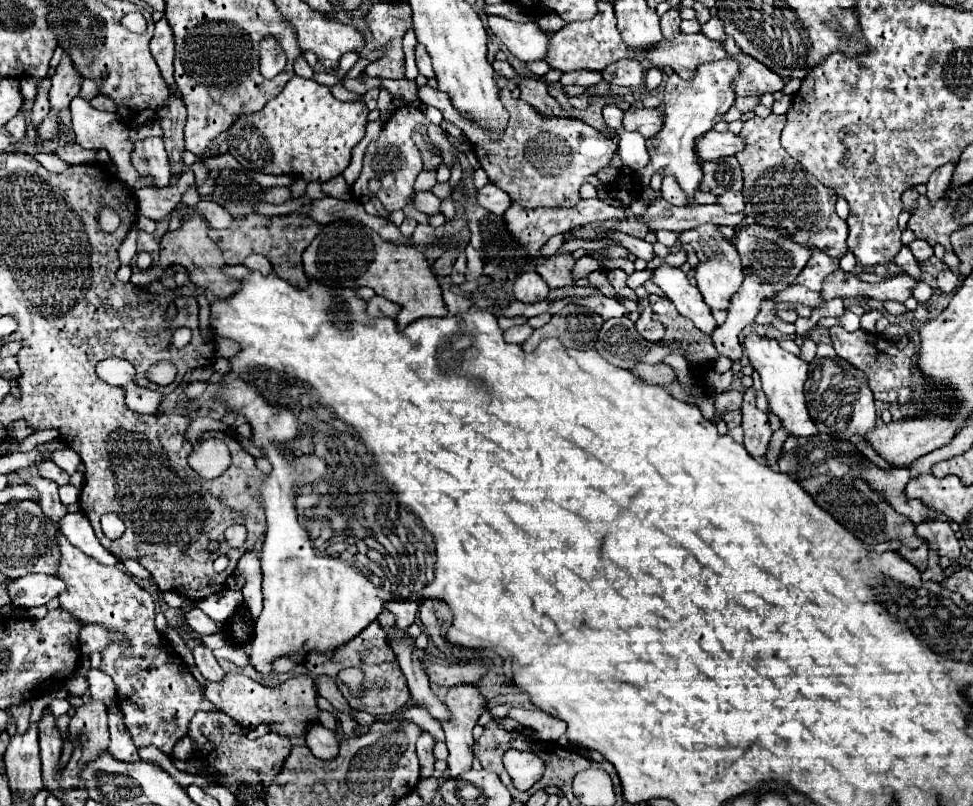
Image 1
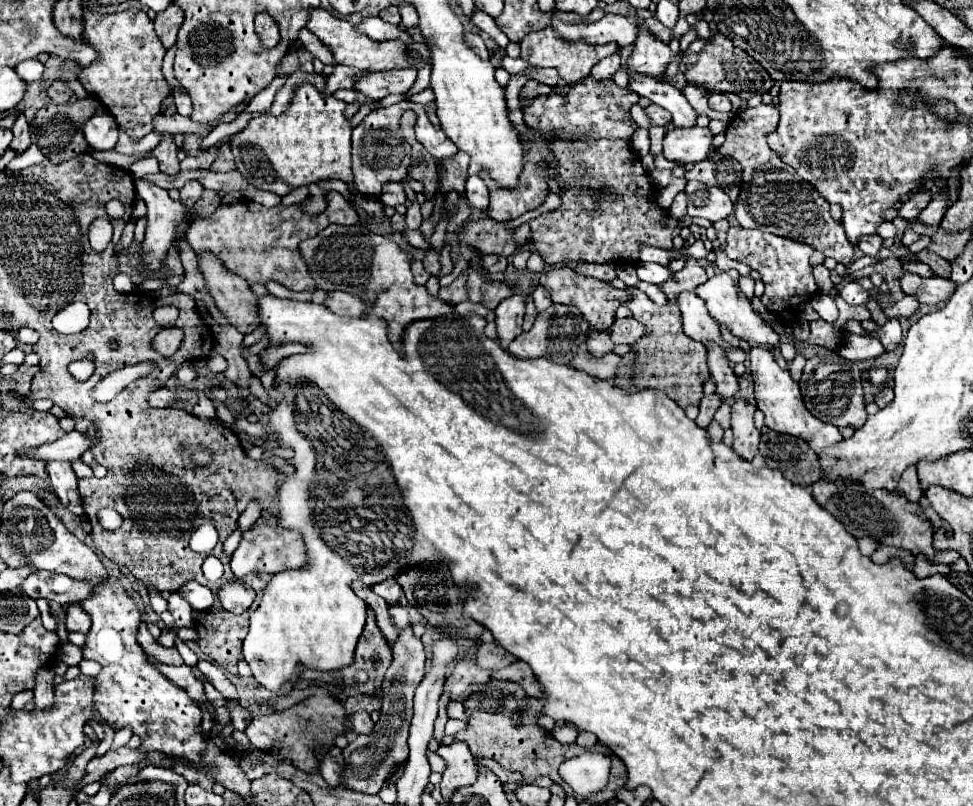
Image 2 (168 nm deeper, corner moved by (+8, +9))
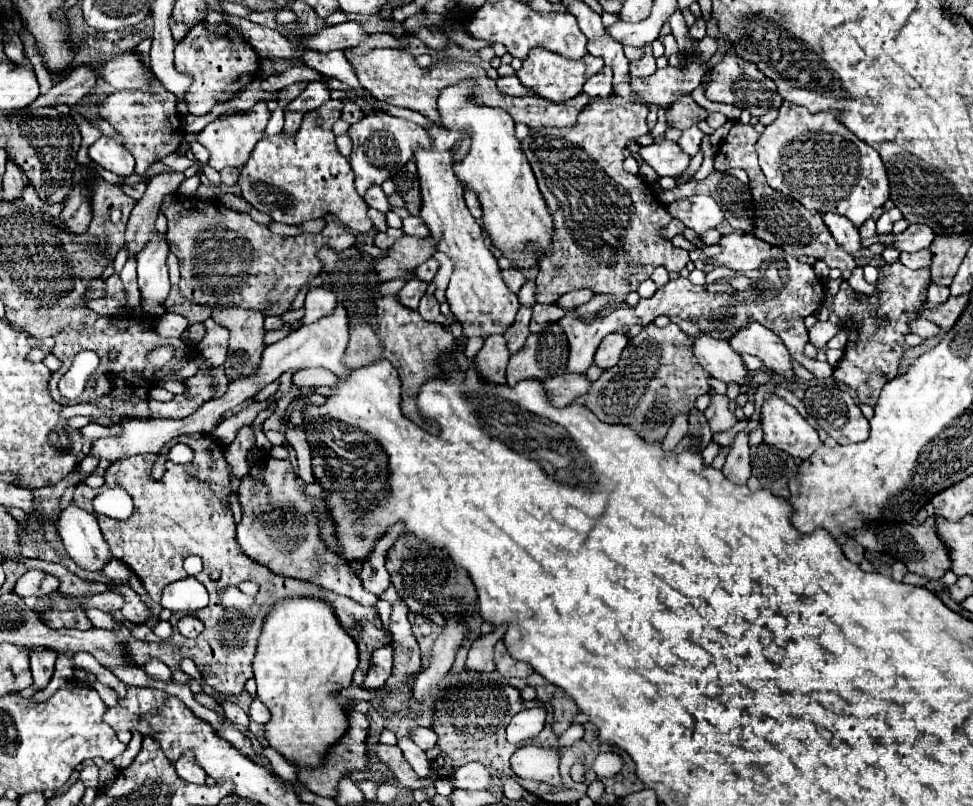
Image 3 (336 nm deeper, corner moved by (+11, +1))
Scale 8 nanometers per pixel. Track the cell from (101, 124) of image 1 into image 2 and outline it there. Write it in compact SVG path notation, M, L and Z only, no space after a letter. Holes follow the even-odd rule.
M93 114L81 126L87 144L95 150L113 150L119 140L119 126L111 114Z

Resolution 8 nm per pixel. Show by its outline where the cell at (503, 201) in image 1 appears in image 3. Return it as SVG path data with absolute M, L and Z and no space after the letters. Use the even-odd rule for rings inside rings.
M466 192L466 204L468 204L470 214L472 214L476 220L480 220L480 218L482 218L482 206L480 206L480 200L478 200L478 196L476 196L474 192Z

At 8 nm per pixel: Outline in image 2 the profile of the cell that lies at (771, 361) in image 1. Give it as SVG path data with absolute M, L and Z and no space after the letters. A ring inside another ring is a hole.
M751 348L749 352L751 358L751 374L753 374L753 382L755 382L755 400L757 400L757 408L765 414L765 426L781 432L781 434L791 434L797 438L803 438L809 442L809 446L821 454L825 448L837 444L843 440L841 432L837 426L833 424L825 424L821 420L817 420L803 404L801 400L801 392L799 392L799 384L793 380L789 370L783 370L777 360L773 358L769 348Z

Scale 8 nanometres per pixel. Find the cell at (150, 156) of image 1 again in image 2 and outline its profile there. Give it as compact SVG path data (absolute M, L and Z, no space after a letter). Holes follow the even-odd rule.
M145 178L135 180L137 196L147 204L147 232L143 240L143 264L147 270L157 270L175 240L175 226L187 216L181 202L173 202L167 190Z

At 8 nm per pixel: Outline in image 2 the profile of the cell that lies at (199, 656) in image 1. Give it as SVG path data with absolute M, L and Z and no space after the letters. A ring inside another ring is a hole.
M199 660L195 666L201 674L205 674L205 678L223 694L223 698L231 698L231 700L239 700L239 694L235 690L235 686L231 684L231 680L225 676L223 668L217 666L215 662L207 662L207 660Z

